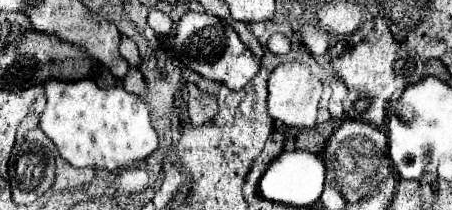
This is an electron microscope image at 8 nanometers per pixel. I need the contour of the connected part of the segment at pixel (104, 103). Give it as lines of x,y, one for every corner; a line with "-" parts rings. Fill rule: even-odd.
91,79
81,81
47,81
45,83
47,107
41,115
43,133
57,145
59,155
73,167
91,167
91,169
107,169
111,173
119,173
125,165
139,165
149,153
153,153
159,145
157,133
151,125
151,109
147,103
127,93
121,85
101,89

